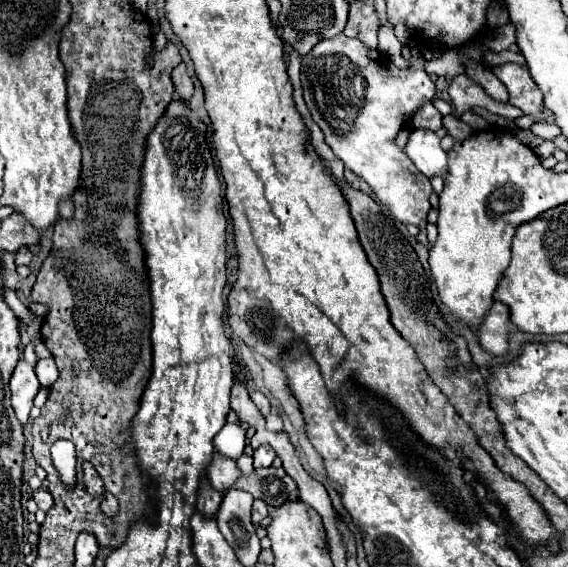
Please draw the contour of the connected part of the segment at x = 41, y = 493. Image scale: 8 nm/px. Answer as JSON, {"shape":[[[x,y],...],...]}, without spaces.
{"shape":[[[36,488],[34,492],[32,492],[32,498],[34,498],[34,502],[38,504],[38,508],[40,510],[44,510],[44,512],[48,512],[50,508],[52,508],[52,494],[46,490],[46,488]]]}

